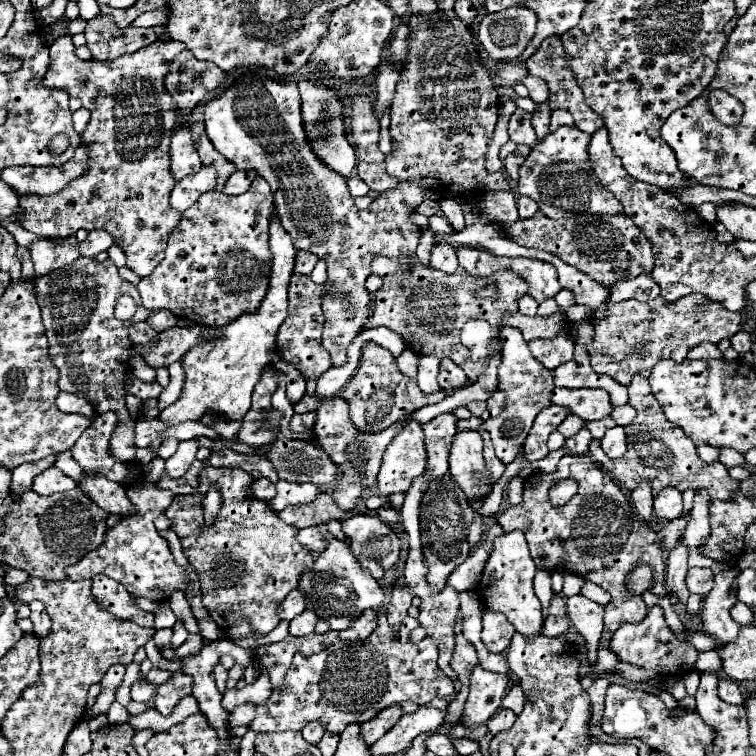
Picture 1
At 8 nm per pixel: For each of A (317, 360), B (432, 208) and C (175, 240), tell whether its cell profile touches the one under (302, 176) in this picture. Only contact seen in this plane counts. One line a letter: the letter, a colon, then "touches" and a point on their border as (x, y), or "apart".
A: touches (322, 327)
B: touches (426, 199)
C: touches (270, 190)

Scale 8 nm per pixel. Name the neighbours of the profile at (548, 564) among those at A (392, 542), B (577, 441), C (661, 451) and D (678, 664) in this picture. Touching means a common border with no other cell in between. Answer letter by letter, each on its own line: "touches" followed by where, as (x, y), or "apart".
A: apart
B: touches (576, 454)
C: touches (607, 473)
D: touches (630, 621)

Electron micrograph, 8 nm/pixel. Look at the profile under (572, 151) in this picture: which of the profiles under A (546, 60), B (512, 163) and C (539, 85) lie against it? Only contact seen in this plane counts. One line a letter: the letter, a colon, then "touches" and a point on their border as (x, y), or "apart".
A: touches (582, 130)
B: touches (522, 164)
C: apart

